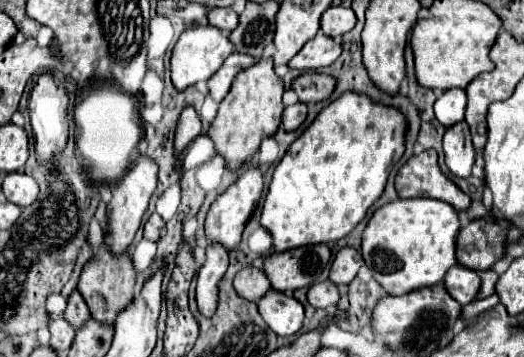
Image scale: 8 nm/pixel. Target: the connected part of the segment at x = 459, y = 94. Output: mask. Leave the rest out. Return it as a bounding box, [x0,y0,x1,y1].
[435,89,465,127]

